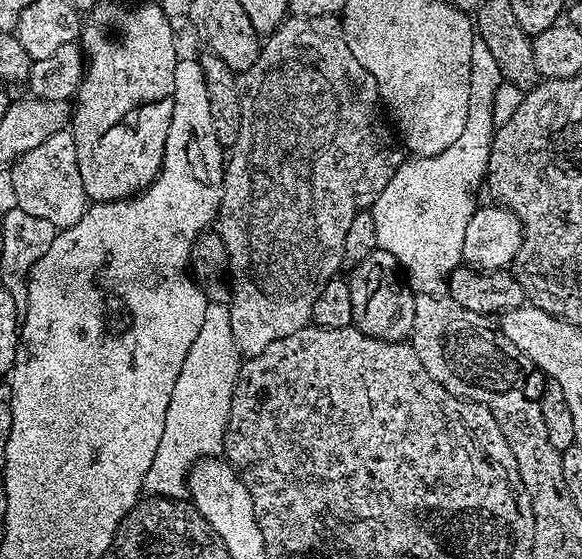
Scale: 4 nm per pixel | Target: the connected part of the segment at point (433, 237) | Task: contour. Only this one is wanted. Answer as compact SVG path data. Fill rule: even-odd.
M475 35L470 63L468 122L464 134L435 156L403 159L392 174L388 186L374 199L378 247L398 260L410 288L424 296L439 295L447 287L450 275L462 264L464 230L479 203L478 187L483 187L488 170L496 125L493 106L496 90L503 83L500 66L488 50L488 42Z

